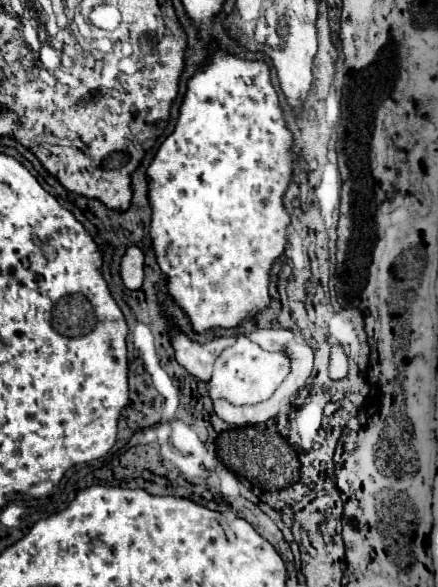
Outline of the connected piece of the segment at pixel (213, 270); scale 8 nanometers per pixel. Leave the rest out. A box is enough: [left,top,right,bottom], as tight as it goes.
[147,46,297,334]

